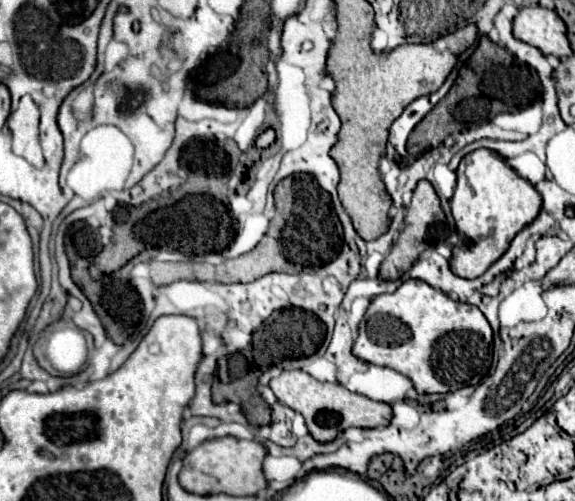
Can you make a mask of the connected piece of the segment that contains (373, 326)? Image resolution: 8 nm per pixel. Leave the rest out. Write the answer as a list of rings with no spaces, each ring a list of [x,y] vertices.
[[[406,281],[390,295],[378,295],[370,301],[370,307],[358,327],[358,339],[352,353],[368,363],[390,367],[410,377],[418,393],[450,393],[466,385],[478,385],[486,379],[486,371],[492,365],[492,327],[474,305],[452,301],[440,289],[430,287],[424,281]]]

